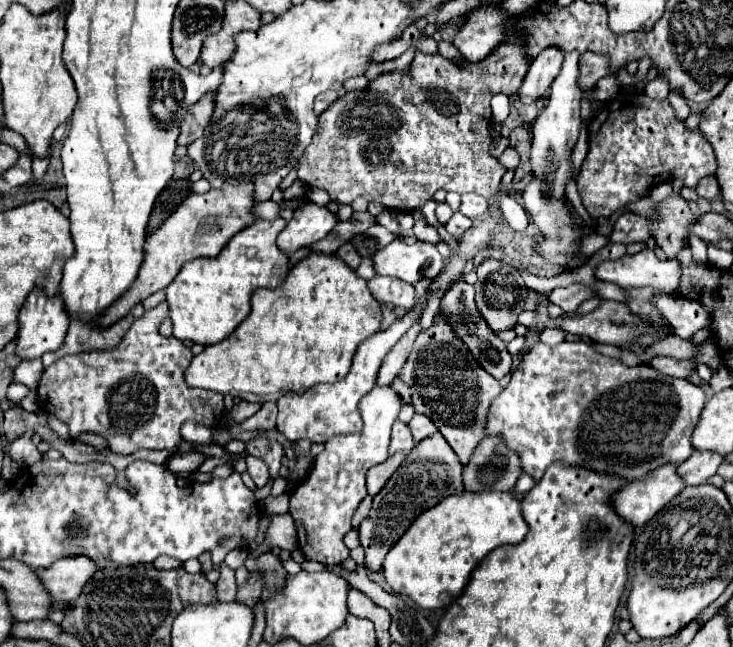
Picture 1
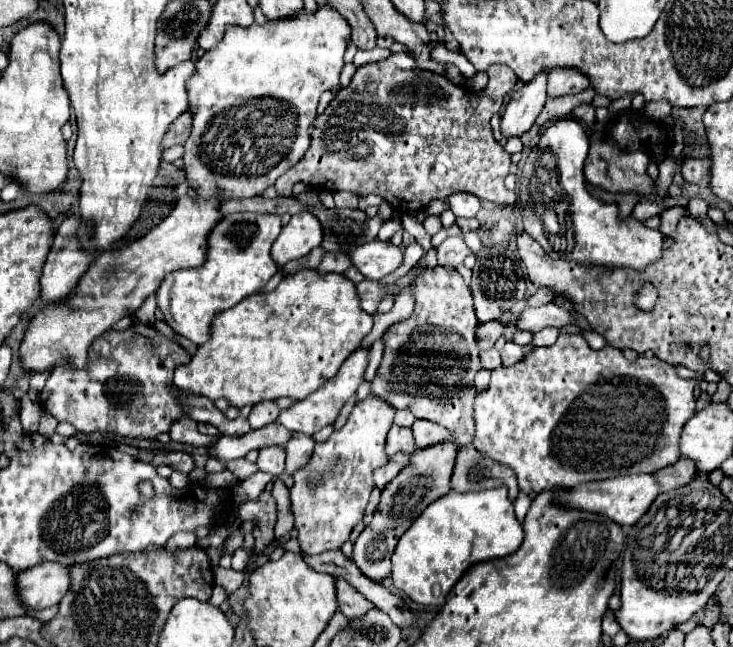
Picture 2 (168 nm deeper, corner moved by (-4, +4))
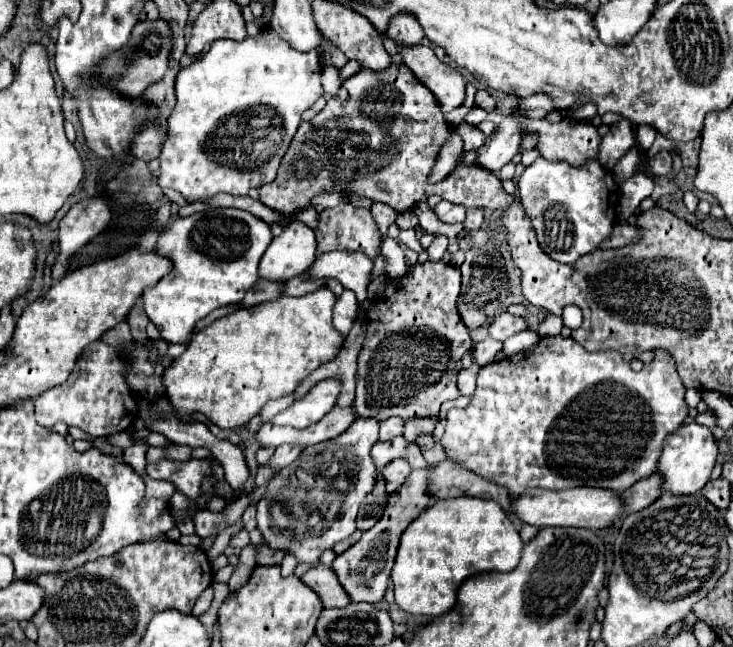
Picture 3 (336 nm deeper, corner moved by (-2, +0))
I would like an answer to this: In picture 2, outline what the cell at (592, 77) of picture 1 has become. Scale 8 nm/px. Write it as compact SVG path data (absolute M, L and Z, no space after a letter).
M550 70L548 72L548 96L550 98L578 94L586 88L588 88L586 78L582 78L582 74L574 74L574 70Z

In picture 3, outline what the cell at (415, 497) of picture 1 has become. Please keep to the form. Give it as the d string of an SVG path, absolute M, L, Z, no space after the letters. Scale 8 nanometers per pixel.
M430 466L414 470L406 478L404 486L400 486L400 490L396 490L388 496L388 506L384 508L382 518L370 530L366 530L362 534L362 538L350 550L336 556L332 570L336 572L340 584L344 586L344 590L348 592L348 596L354 602L376 604L384 598L402 532L410 526L412 520L416 520L432 504L432 496L428 492L428 474L432 474L432 470L434 468L430 468Z

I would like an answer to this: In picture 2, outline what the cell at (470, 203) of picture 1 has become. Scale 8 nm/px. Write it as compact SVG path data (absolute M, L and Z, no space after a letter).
M452 194L448 198L448 206L454 212L454 216L462 216L462 218L474 218L476 212L480 210L480 200L470 196L470 194Z

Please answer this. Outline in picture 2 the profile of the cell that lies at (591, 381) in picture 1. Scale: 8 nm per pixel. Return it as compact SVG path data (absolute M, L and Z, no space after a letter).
M560 334L558 340L552 346L542 346L536 348L534 352L530 352L528 356L524 356L518 364L506 368L500 366L492 372L490 378L490 388L482 394L478 394L476 402L474 402L474 422L476 422L476 434L474 434L474 448L486 456L496 460L498 464L504 464L508 468L512 468L518 476L518 486L524 494L532 496L532 494L540 494L544 490L552 490L552 488L570 488L582 482L590 482L590 480L606 480L610 476L618 476L618 474L652 474L658 472L664 466L674 464L680 456L678 456L678 434L682 430L682 426L694 416L696 412L696 398L694 398L694 380L684 380L676 374L676 370L662 362L660 358L652 356L638 356L634 362L628 362L624 358L624 354L612 346L604 346L602 350L592 350L588 346L588 342L584 340L582 334Z

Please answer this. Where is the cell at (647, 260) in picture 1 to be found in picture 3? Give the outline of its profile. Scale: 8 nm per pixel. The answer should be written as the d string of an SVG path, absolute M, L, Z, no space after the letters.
M536 158L518 180L518 196L532 220L540 248L562 264L572 264L580 256L598 250L614 230L618 186L614 184L612 174L606 174L596 160L588 160L584 166L576 168L568 162Z

